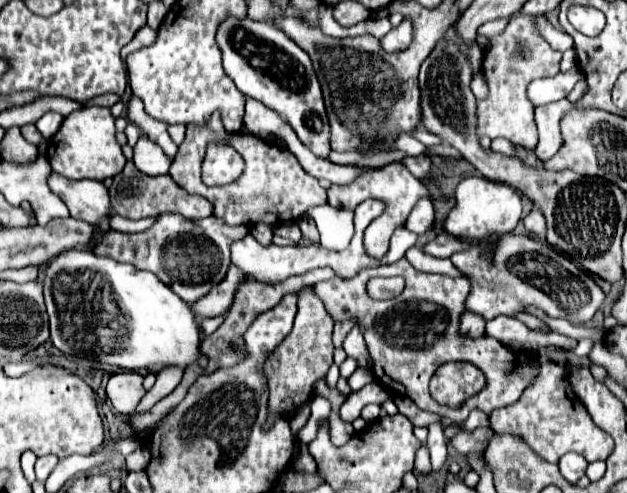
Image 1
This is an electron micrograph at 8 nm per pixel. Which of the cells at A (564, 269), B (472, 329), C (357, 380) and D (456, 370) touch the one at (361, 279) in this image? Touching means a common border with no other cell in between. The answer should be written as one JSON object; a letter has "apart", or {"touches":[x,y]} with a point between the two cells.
{"A":{"touches":[469,290]},"B":{"touches":[464,333]},"C":{"touches":[372,372]},"D":{"touches":[469,397]}}

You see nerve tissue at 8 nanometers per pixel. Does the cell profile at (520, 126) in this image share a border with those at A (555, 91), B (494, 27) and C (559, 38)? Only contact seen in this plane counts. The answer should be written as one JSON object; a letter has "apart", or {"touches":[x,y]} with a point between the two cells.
{"A":{"touches":[532,82]},"B":{"touches":[501,31]},"C":{"touches":[545,38]}}

